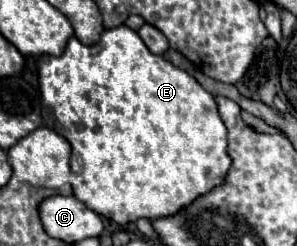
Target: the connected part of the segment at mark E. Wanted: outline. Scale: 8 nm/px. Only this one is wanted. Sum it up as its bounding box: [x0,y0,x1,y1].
[37,24,231,224]

